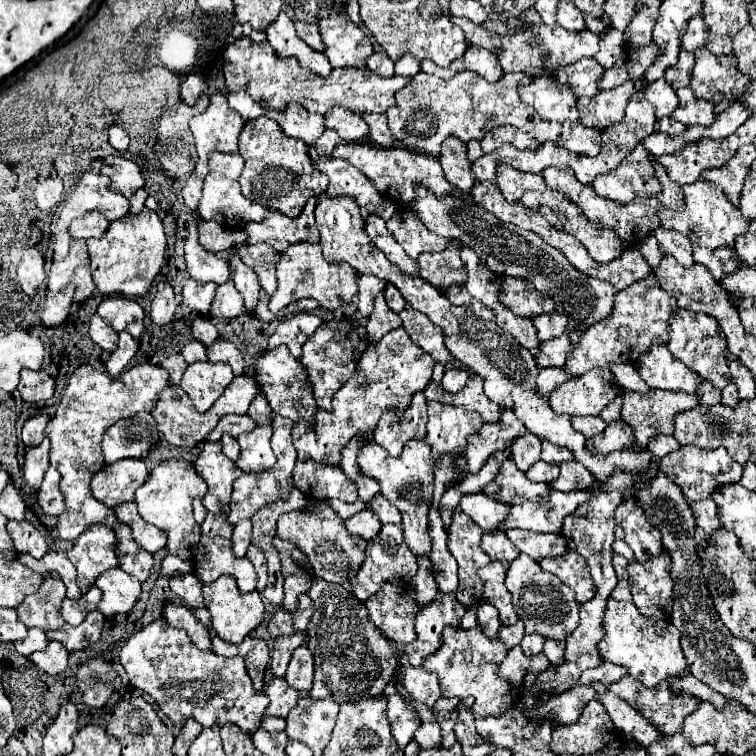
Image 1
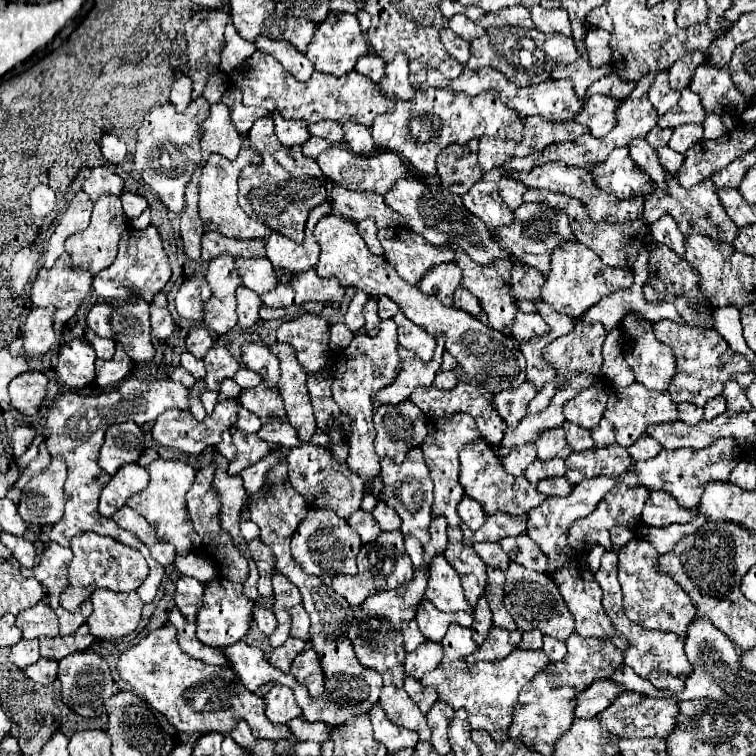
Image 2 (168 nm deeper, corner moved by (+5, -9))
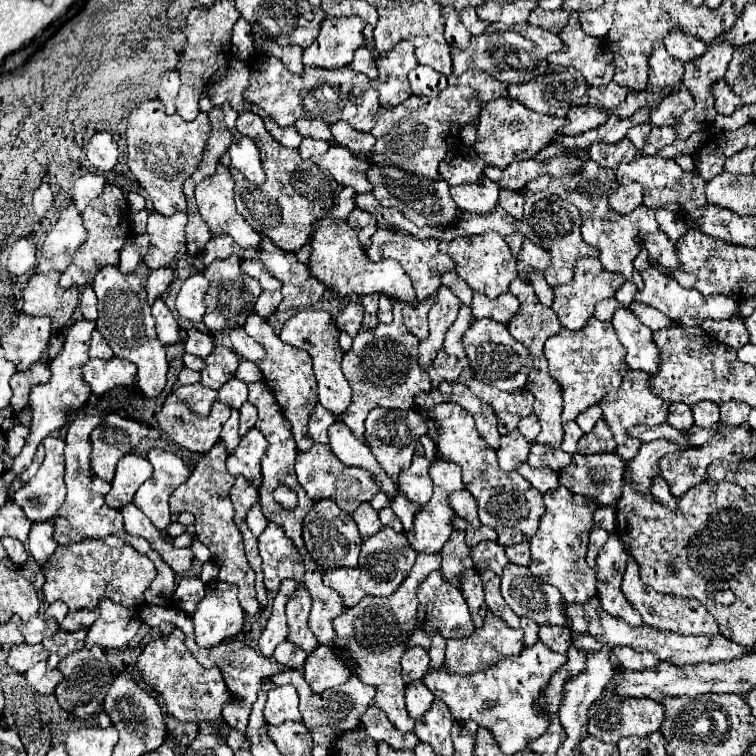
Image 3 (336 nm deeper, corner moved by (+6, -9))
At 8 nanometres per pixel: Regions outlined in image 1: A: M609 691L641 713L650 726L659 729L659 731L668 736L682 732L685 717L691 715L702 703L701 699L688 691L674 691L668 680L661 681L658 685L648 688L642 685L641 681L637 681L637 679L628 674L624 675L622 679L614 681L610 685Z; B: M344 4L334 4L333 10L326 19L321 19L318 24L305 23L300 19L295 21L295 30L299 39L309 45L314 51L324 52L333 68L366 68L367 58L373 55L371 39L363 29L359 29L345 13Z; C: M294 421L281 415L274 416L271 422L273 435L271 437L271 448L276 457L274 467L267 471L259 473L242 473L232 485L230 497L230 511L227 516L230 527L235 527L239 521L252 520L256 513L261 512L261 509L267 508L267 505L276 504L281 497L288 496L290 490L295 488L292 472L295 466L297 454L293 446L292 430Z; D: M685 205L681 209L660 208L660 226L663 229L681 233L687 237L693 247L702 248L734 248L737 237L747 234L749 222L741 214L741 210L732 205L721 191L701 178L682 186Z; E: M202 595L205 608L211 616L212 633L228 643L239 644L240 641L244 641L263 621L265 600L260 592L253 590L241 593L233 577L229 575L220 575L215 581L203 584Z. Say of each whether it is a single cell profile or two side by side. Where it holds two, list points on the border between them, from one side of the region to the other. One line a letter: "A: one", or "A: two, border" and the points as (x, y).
A: one
B: two, border (318, 24), (318, 33), (324, 45), (324, 51)
C: one
D: one
E: one

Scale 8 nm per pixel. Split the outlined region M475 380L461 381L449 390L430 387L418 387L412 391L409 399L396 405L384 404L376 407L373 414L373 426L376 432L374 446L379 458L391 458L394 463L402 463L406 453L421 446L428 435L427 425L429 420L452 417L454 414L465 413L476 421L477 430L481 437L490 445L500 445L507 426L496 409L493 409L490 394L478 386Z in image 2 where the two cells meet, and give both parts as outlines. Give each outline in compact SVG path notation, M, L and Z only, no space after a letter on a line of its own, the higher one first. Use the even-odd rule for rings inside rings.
M475 380L461 381L450 388L449 390L441 390L430 387L418 387L412 391L409 396L409 401L412 402L417 408L420 408L428 420L452 417L454 414L465 413L472 416L473 421L476 421L477 430L480 432L481 437L489 442L490 445L500 445L504 437L507 426L501 418L496 409L493 409L492 402L490 401L490 394L487 394L478 386Z
M409 399L396 405L384 404L376 407L373 414L373 426L376 432L374 446L379 458L391 458L394 463L402 463L406 453L421 446L428 435L428 417Z

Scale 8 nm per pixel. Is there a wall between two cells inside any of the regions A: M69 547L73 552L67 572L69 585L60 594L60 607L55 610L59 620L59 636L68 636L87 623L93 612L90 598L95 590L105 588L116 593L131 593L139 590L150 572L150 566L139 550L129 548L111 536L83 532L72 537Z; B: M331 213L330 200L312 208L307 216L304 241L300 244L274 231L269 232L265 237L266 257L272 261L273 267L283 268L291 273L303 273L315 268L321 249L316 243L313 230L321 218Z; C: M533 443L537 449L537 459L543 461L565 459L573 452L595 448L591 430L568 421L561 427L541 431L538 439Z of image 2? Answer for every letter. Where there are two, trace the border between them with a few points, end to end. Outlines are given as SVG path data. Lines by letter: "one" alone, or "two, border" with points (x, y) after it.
A: two, border (89, 599), (82, 602), (73, 611), (60, 607)
B: one
C: two, border (560, 427), (563, 429), (567, 445), (573, 451)

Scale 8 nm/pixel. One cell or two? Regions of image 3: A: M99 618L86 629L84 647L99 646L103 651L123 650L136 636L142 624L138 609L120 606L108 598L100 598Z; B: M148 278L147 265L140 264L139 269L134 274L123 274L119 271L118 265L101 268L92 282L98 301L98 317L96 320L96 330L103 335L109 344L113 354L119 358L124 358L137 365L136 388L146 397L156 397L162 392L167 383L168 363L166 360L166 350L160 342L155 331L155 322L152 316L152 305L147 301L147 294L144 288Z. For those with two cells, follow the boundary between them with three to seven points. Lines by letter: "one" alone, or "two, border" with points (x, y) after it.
A: one
B: one

